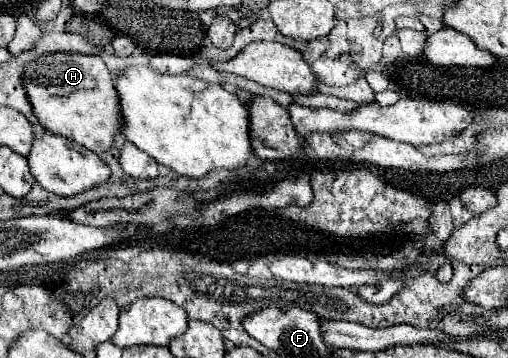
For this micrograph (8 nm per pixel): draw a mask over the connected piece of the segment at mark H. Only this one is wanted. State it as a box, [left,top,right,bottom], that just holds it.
[23,52,121,154]

